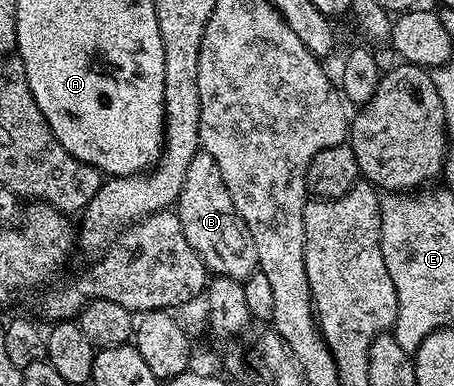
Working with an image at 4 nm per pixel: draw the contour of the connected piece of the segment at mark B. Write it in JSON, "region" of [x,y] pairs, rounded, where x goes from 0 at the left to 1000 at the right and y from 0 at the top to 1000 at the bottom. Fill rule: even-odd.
{"region":[[[438,389],[430,409],[421,409],[421,430],[412,430],[412,461],[403,472],[385,547],[403,585],[403,606],[412,606],[412,627],[421,627],[421,648],[434,653],[458,707],[537,731],[553,707],[568,702],[562,617],[553,617],[553,596],[544,596],[526,544],[518,544],[518,523],[509,523],[509,492],[500,492],[500,472],[491,472],[491,451],[482,451],[482,430],[474,430],[474,409],[465,409],[465,399]]]}

